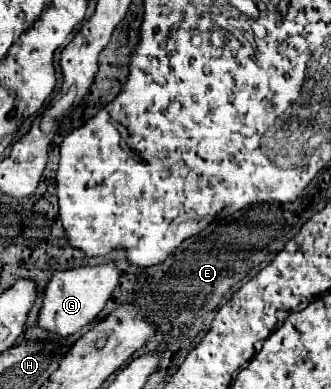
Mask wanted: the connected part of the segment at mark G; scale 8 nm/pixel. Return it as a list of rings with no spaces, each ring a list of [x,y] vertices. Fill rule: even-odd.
[[[115,262],[97,264],[97,266],[79,266],[79,268],[55,272],[45,288],[43,308],[39,314],[39,326],[59,336],[69,336],[77,332],[79,328],[87,326],[103,310],[105,302],[111,298],[113,290],[117,288],[119,278],[121,278],[121,272]]]

